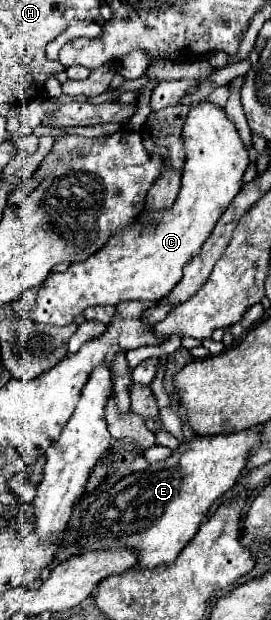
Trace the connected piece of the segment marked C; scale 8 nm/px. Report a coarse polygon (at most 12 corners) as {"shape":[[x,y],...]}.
{"shape":[[195,102],[179,196],[51,274],[33,322],[169,296],[241,190],[249,154]]}

